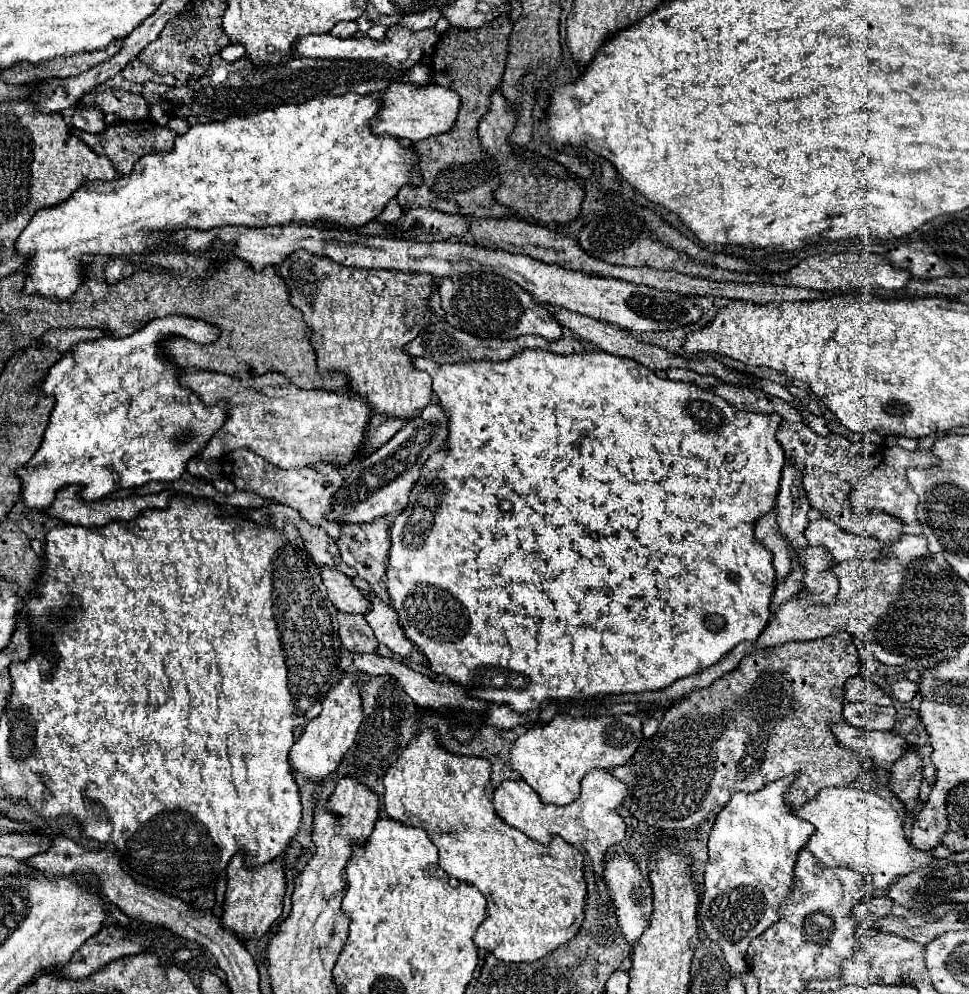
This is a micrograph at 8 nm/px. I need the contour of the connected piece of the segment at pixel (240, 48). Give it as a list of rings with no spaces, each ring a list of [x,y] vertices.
[[[230,44],[230,46],[226,46],[226,48],[220,52],[220,56],[222,56],[226,62],[238,60],[238,58],[242,58],[244,54],[246,54],[244,44]]]

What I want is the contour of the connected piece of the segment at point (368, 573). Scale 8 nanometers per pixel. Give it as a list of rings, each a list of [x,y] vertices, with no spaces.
[[[386,518],[370,524],[342,524],[342,538],[338,538],[342,560],[352,566],[362,580],[376,584],[386,572],[386,556],[390,548]]]

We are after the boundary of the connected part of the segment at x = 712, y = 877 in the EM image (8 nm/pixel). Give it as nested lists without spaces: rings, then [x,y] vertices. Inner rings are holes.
[[[790,776],[776,780],[754,794],[734,794],[712,826],[708,838],[708,862],[704,870],[706,892],[700,904],[700,916],[708,938],[722,946],[726,962],[744,962],[744,954],[750,940],[762,934],[770,924],[778,922],[778,910],[792,890],[794,860],[798,860],[798,852],[814,834],[814,826],[794,816],[792,806],[784,800],[784,794],[794,780],[796,776]]]

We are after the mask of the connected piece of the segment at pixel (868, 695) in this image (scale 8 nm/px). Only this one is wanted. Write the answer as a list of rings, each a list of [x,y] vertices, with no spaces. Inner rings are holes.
[[[852,676],[846,684],[844,684],[844,694],[846,694],[846,702],[872,702],[872,704],[880,704],[880,706],[892,706],[892,698],[876,684],[872,684],[870,680],[862,678],[862,676]]]

